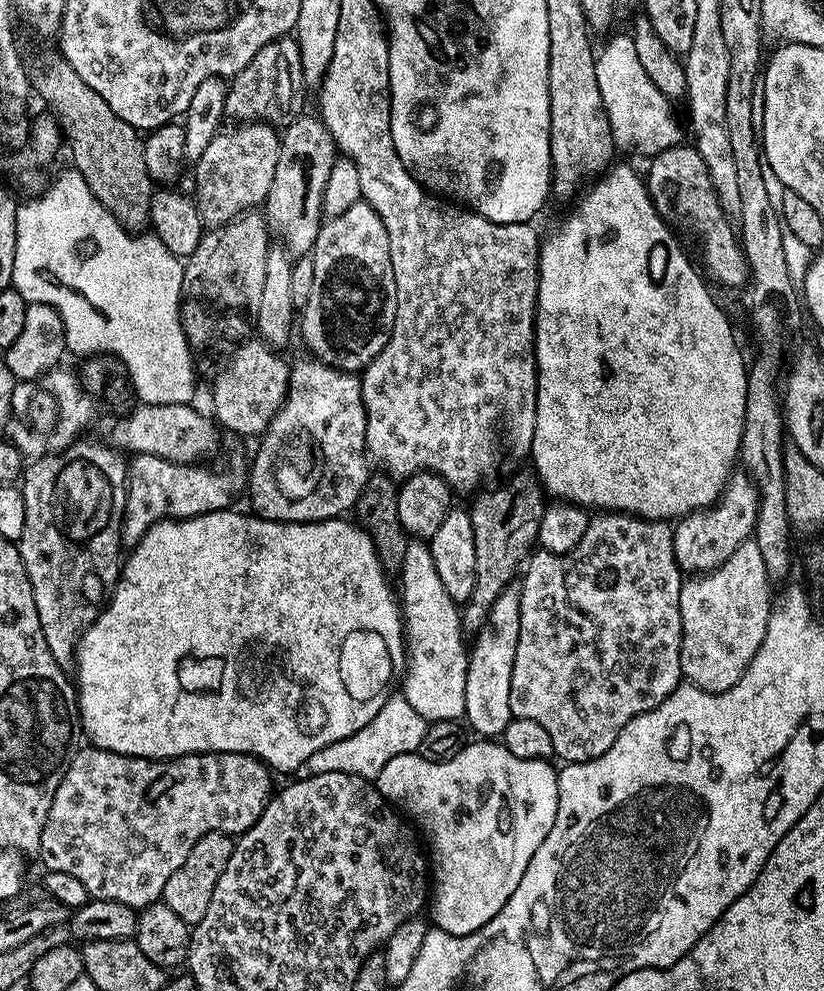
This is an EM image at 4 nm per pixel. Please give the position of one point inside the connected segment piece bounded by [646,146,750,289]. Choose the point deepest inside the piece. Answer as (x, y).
(677, 176)

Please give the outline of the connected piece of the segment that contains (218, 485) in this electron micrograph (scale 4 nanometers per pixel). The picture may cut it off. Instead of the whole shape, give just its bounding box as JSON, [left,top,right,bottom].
[122,456,246,546]

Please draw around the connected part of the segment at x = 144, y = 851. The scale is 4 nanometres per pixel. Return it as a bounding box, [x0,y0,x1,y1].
[38,747,274,910]

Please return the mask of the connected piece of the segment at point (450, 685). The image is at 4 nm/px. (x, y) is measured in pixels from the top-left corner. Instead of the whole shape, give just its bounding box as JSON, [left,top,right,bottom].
[398,538,469,721]

